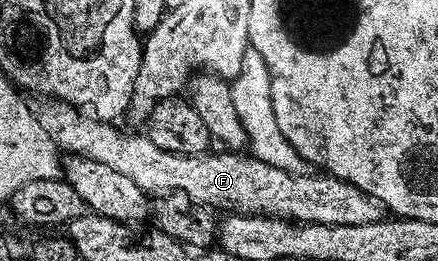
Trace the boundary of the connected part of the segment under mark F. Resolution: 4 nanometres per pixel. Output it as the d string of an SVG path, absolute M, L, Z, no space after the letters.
M52 96L40 99L42 102L35 106L35 113L39 124L43 124L43 132L62 151L84 156L93 160L99 160L107 164L109 168L115 168L115 172L123 172L127 180L135 180L139 188L146 192L161 190L160 192L180 192L187 195L195 204L205 208L213 206L229 206L230 211L244 212L246 214L261 213L265 216L280 216L286 220L293 219L298 223L314 222L315 224L375 224L386 217L387 211L378 198L372 198L367 192L355 188L349 182L341 178L334 178L325 172L317 174L305 174L306 172L294 172L275 168L271 164L259 161L258 158L246 156L241 152L223 152L225 154L176 154L159 148L152 137L141 134L124 134L123 131L109 120L94 118L88 113L82 112L78 107L69 102Z

